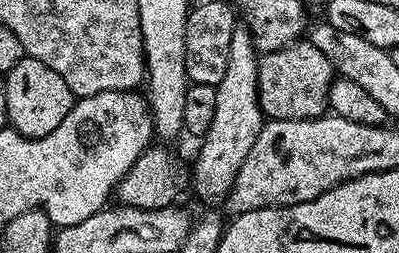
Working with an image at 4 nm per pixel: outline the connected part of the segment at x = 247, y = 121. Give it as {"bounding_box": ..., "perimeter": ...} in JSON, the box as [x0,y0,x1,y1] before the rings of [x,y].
{"bounding_box":[191,27,263,198],"perimeter":[[[239,27],[231,39],[231,51],[227,55],[227,71],[223,71],[223,79],[217,84],[215,95],[215,119],[204,137],[200,138],[201,150],[197,153],[197,162],[191,169],[191,189],[201,197],[224,198],[231,186],[235,183],[235,175],[239,167],[243,167],[243,159],[247,159],[247,151],[255,147],[255,139],[259,135],[263,124],[261,112],[261,94],[259,92],[259,54],[253,45],[253,34],[248,28]]]}

